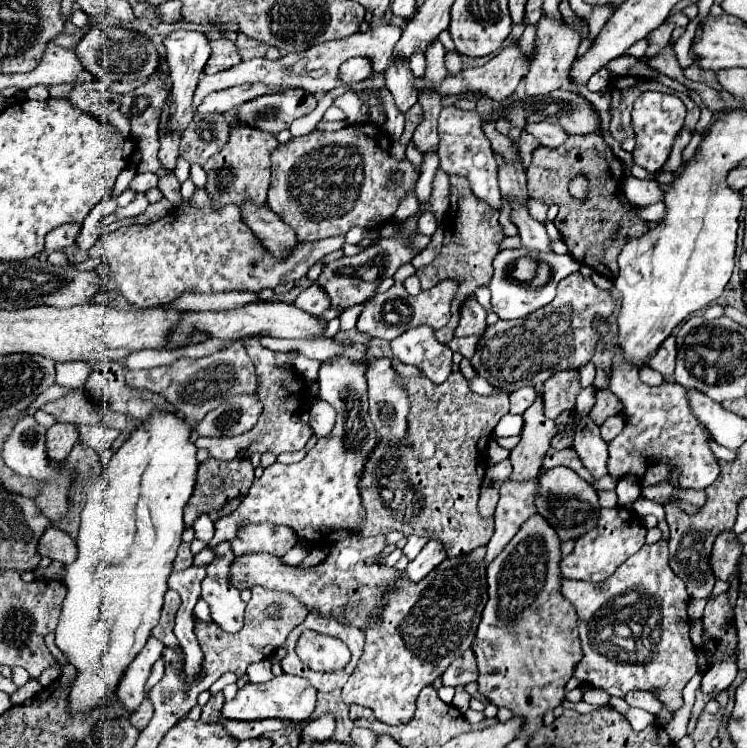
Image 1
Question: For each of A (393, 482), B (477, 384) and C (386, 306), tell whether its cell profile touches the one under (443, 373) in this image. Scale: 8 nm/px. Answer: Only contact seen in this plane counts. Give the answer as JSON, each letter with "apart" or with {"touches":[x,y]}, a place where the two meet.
{"A":{"touches":[440,383]},"B":"apart","C":{"touches":[412,328]}}

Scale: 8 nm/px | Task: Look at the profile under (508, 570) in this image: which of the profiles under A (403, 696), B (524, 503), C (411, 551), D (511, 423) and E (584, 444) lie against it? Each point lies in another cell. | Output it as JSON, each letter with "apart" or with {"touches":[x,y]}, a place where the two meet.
{"A":{"touches":[483,607]},"B":{"touches":[511,537]},"C":"apart","D":"apart","E":"apart"}

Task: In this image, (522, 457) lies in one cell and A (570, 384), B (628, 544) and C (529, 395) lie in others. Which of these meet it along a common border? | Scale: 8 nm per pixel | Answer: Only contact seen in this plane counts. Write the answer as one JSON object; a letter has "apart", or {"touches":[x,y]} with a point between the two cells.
{"A":{"touches":[543,408]},"B":"apart","C":{"touches":[533,403]}}

